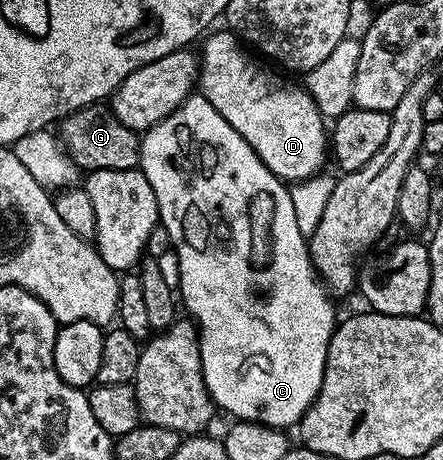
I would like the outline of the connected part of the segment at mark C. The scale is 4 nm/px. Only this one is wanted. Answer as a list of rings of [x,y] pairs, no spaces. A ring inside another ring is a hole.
[[[201,95],[188,97],[185,103],[181,103],[181,107],[177,107],[177,111],[173,111],[173,115],[161,119],[161,123],[142,134],[139,169],[145,179],[149,179],[149,187],[153,187],[153,195],[159,208],[159,225],[167,232],[167,237],[175,248],[172,249],[173,256],[179,264],[177,293],[181,298],[182,308],[191,312],[190,320],[197,326],[203,382],[211,400],[215,402],[216,410],[223,412],[224,409],[231,419],[256,421],[262,425],[271,425],[274,429],[286,430],[287,425],[298,426],[307,413],[307,408],[315,402],[321,391],[329,343],[337,328],[337,316],[335,317],[336,302],[311,262],[308,238],[303,237],[301,227],[297,227],[297,211],[293,207],[290,188],[275,177],[269,167],[265,167],[253,147],[249,147],[249,143],[245,143],[245,139],[241,139],[241,135],[233,131],[233,127],[229,127],[221,111],[217,111],[217,107],[213,107],[213,103],[209,103],[209,99]]]

